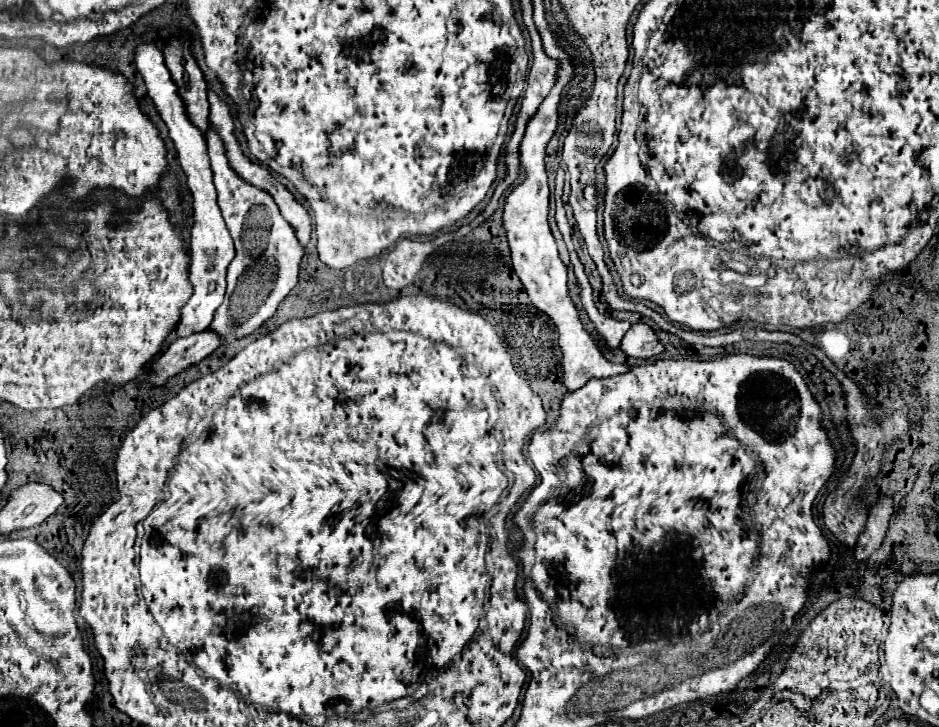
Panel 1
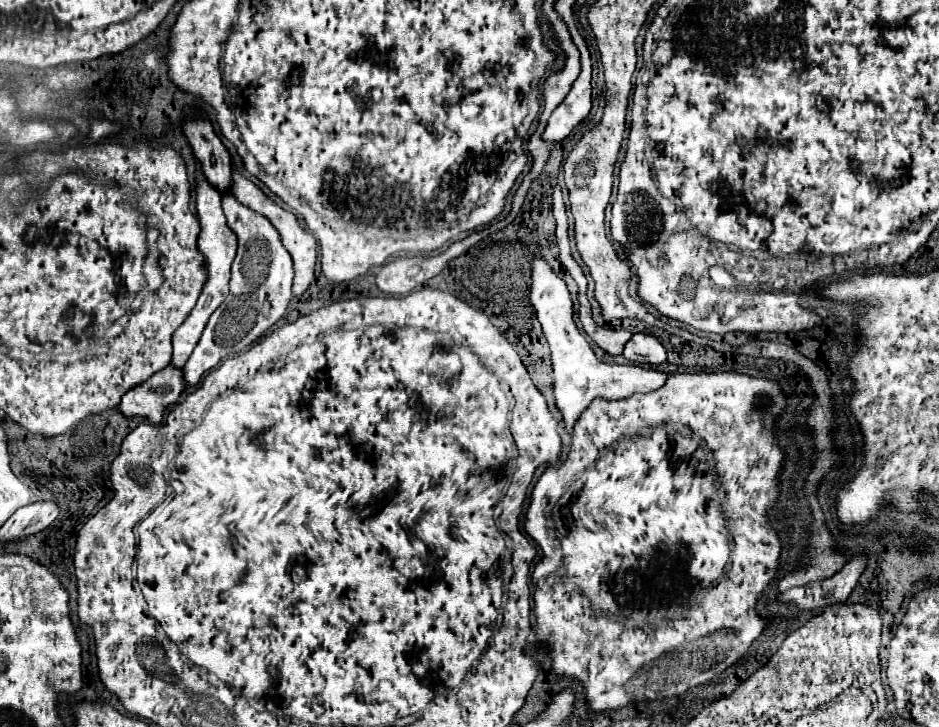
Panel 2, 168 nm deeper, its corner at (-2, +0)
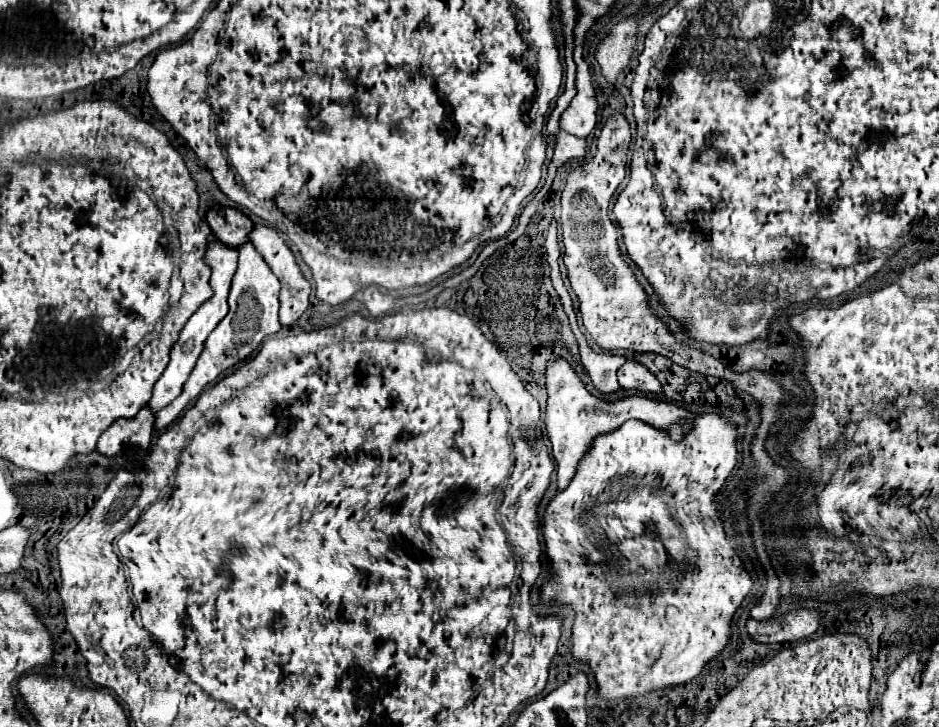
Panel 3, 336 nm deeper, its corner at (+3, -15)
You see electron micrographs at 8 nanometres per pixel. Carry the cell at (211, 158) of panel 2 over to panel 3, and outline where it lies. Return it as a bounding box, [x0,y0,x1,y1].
[205,205,253,247]

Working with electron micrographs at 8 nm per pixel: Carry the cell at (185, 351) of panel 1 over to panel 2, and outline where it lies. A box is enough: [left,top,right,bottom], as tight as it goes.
[118,366,182,424]

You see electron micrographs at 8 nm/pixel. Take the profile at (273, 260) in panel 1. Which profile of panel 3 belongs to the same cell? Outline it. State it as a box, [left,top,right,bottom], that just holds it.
[155,241,281,429]

